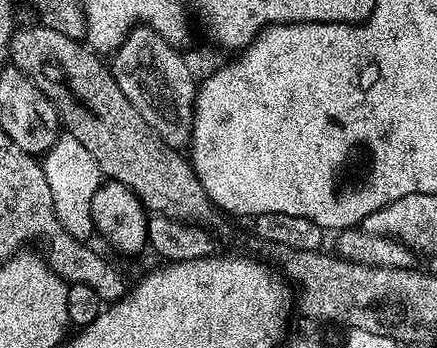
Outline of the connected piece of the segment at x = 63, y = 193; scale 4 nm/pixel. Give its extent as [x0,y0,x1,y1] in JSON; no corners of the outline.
[41,133,101,240]

